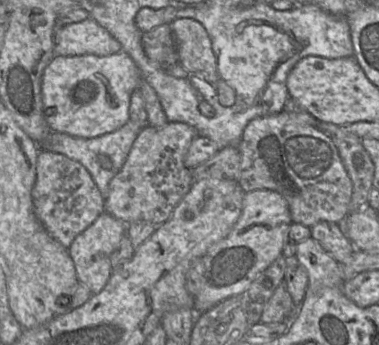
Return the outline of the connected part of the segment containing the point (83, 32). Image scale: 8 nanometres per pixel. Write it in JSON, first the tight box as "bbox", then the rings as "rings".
{"bbox":[54,16,121,56],"rings":[[[91,16],[82,22],[61,26],[54,35],[55,56],[109,56],[121,50],[120,42]]]}

